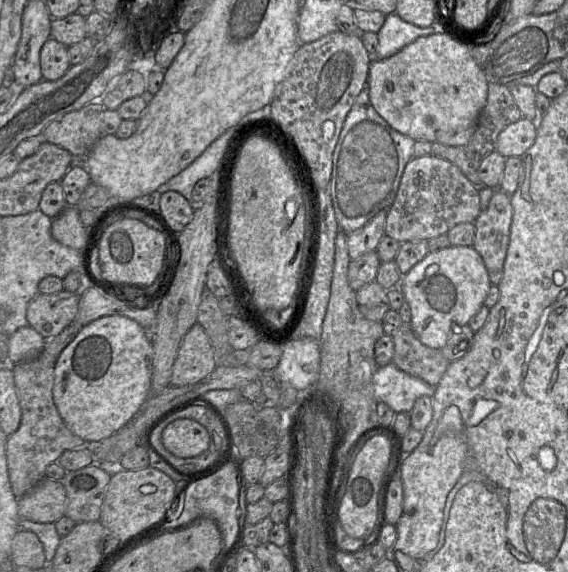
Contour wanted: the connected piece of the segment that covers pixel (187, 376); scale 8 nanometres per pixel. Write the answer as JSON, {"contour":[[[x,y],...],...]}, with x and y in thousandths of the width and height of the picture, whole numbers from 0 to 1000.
{"contour":[[[352,565],[327,582],[305,638],[299,673],[345,670],[380,643],[380,624],[371,596]]]}

